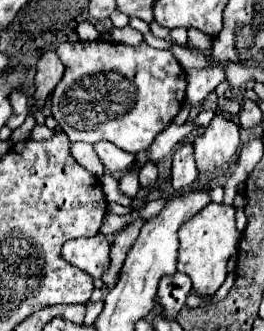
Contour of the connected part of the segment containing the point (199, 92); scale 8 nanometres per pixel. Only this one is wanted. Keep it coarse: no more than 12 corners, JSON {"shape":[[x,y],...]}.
{"shape":[[221,67],[187,71],[187,103],[197,105],[225,79]]}

